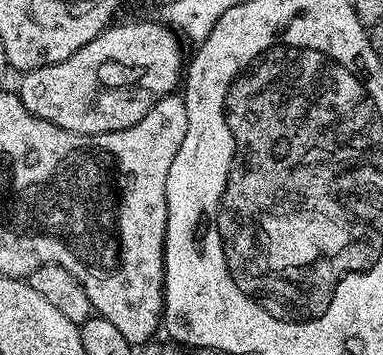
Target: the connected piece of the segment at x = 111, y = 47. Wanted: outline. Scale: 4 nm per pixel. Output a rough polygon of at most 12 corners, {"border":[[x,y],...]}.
{"border":[[110,24],[30,69],[31,115],[83,135],[134,126],[180,84],[166,24]]}

